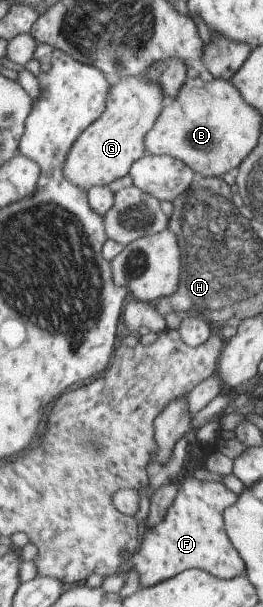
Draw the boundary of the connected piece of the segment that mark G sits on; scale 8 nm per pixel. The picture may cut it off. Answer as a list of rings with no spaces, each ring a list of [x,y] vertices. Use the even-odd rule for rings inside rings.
[[[130,76],[115,81],[103,118],[81,135],[70,152],[65,176],[89,192],[98,186],[108,186],[129,174],[132,164],[140,161],[147,153],[144,147],[145,135],[155,124],[165,102],[160,86],[144,77]]]

